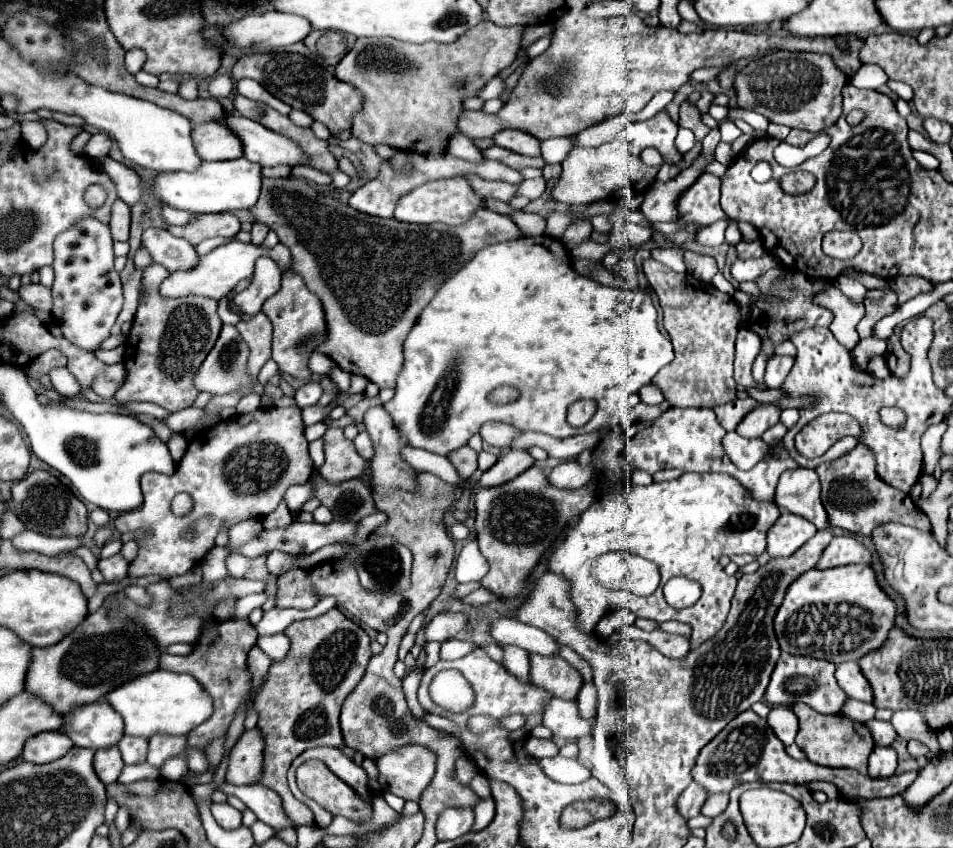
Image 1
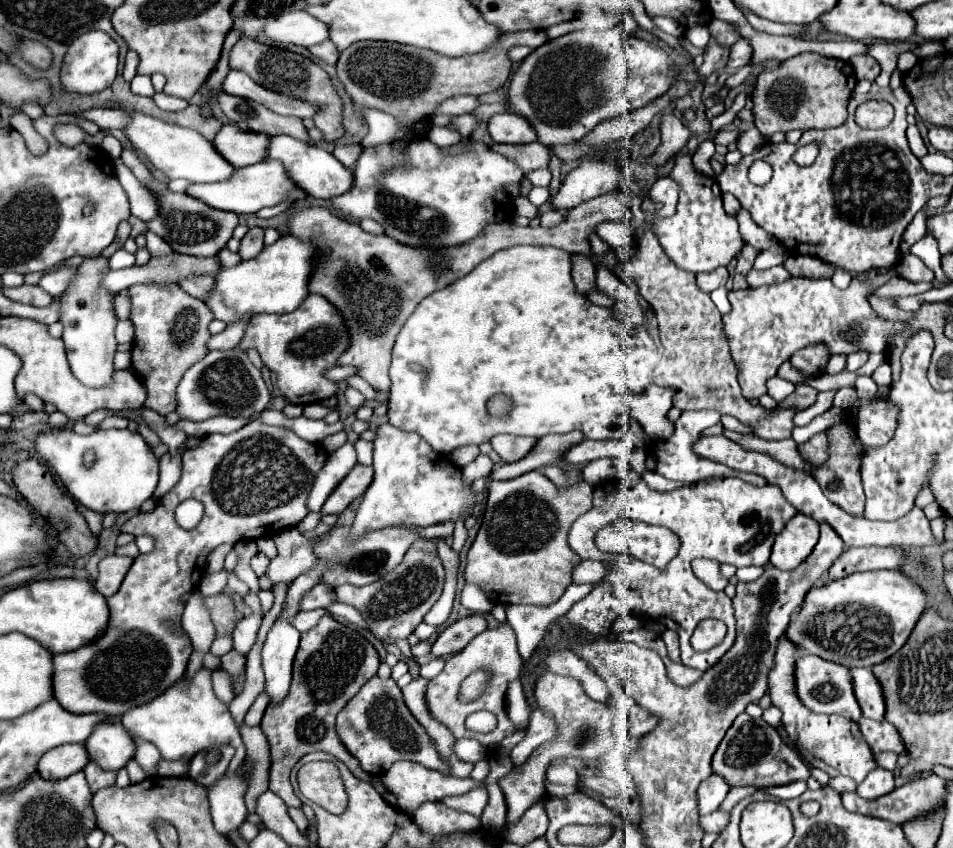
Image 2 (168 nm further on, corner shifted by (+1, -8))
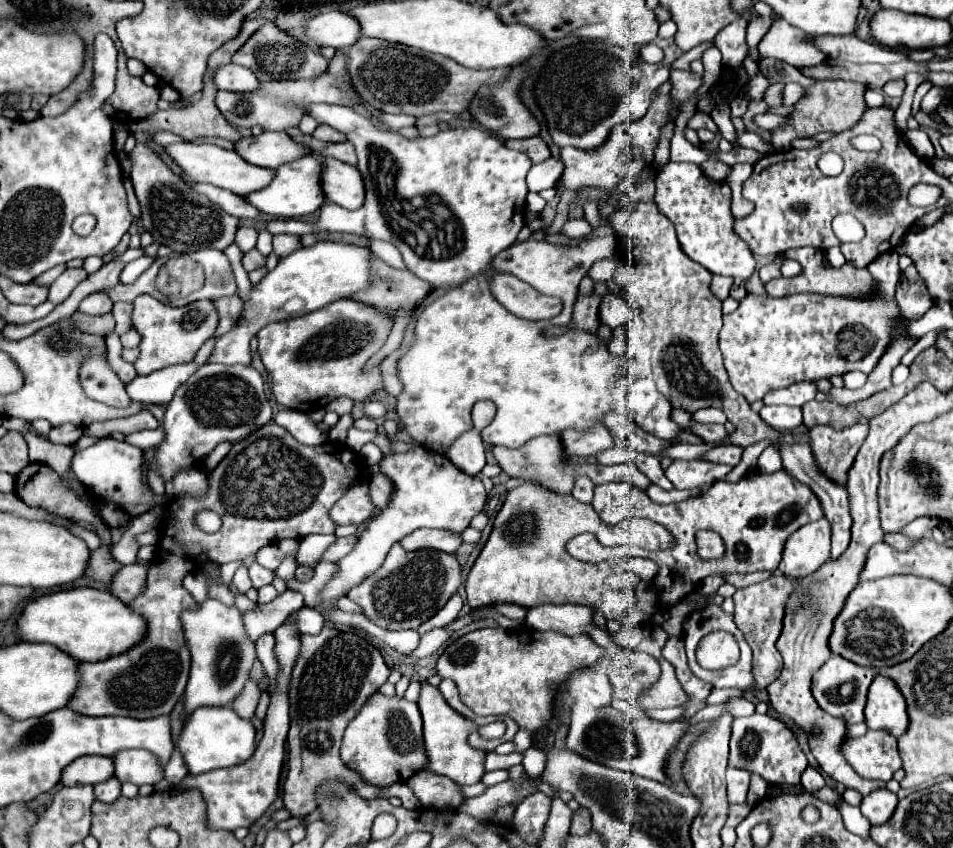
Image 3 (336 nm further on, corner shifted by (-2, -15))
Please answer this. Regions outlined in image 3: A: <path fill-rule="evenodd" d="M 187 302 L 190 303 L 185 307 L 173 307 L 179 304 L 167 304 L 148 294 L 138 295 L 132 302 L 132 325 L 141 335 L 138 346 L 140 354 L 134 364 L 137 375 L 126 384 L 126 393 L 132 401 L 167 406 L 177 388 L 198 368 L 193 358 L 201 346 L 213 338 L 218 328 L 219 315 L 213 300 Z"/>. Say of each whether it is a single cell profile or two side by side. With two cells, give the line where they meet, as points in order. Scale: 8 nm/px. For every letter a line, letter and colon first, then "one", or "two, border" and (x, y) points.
A: two, border (192, 362), (169, 365), (153, 372), (137, 374)

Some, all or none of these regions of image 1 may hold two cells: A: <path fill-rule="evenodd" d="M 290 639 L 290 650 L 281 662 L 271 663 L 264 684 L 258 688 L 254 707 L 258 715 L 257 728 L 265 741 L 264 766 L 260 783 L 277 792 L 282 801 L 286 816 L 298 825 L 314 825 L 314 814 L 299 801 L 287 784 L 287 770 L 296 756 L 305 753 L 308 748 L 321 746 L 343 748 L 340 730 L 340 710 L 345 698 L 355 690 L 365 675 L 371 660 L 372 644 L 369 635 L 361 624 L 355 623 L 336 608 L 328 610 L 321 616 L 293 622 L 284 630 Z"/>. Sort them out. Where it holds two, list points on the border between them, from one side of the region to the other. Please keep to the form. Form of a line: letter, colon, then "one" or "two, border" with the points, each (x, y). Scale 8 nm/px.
A: one

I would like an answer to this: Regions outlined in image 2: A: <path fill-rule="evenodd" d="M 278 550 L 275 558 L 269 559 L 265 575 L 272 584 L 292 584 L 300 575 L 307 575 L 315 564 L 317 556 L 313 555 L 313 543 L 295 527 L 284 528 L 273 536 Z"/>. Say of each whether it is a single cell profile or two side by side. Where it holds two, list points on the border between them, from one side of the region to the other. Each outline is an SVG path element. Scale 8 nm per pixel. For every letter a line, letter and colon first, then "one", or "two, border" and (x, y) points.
A: one

